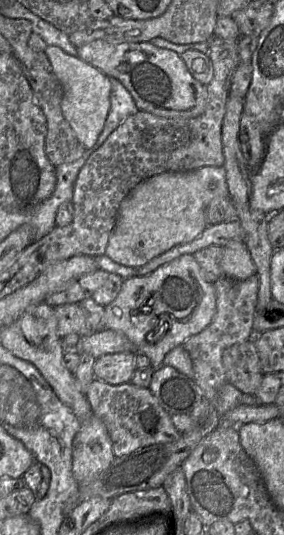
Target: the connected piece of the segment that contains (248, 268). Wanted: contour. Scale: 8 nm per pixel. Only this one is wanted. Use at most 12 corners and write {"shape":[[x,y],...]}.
{"shape":[[244,241],[223,247],[221,276],[245,280],[256,266]]}

